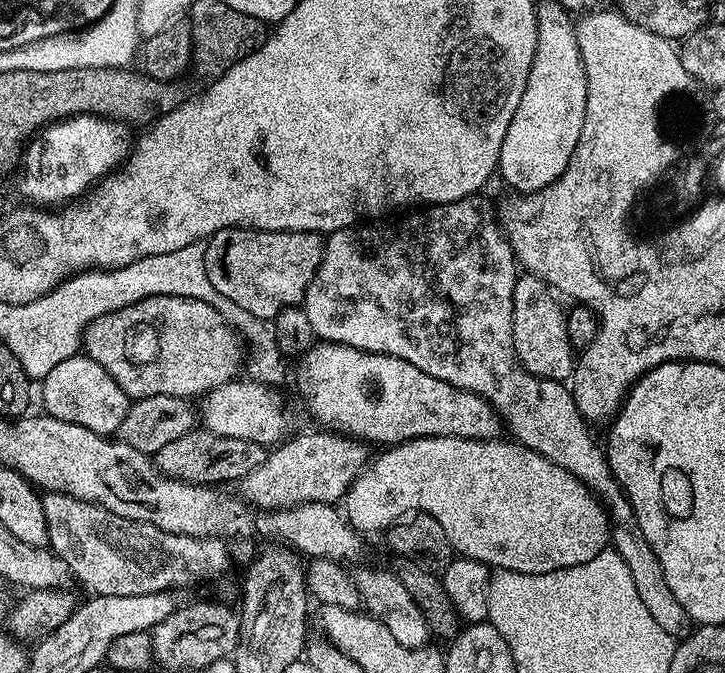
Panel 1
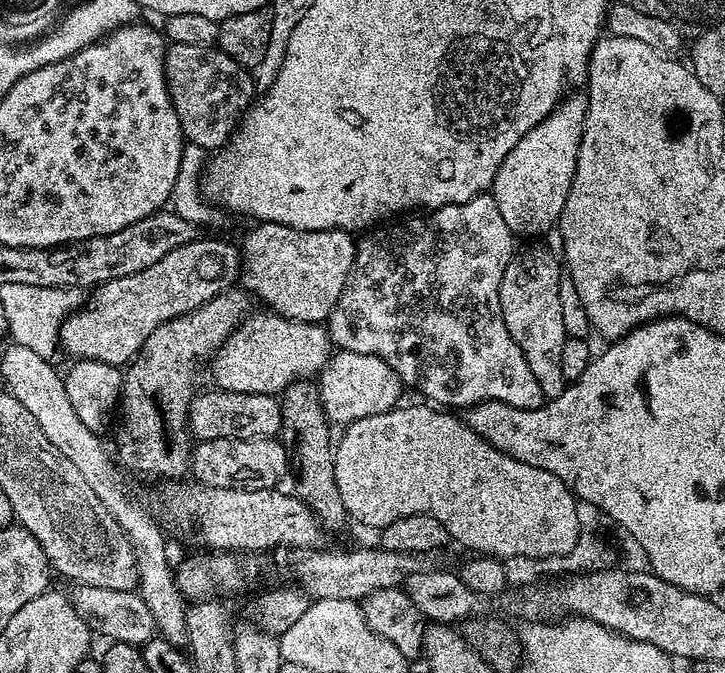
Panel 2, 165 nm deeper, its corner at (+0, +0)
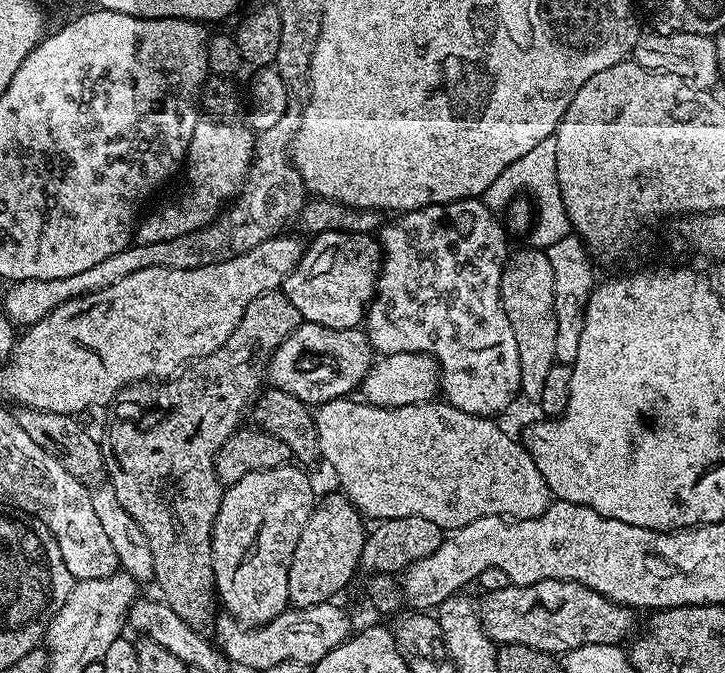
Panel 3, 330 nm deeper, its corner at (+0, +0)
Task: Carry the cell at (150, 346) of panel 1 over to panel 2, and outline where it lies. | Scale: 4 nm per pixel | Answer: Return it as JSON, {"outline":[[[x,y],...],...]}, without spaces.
{"outline":[[[268,310],[253,311],[240,321],[224,345],[211,357],[212,380],[222,392],[245,392],[279,397],[296,380],[319,377],[334,351],[327,327],[278,316]]]}

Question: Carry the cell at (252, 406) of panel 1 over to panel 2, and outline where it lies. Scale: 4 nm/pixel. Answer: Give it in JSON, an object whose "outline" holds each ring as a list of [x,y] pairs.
{"outline":[[[343,350],[333,351],[318,377],[321,406],[333,425],[347,426],[374,414],[386,414],[401,403],[398,374],[382,358]]]}

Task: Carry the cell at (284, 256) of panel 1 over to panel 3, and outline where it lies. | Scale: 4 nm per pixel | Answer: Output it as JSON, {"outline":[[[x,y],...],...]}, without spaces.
{"outline":[[[318,234],[307,241],[304,257],[284,280],[282,291],[294,302],[301,321],[334,330],[358,328],[363,325],[368,306],[376,297],[381,259],[380,241],[375,235]]]}

